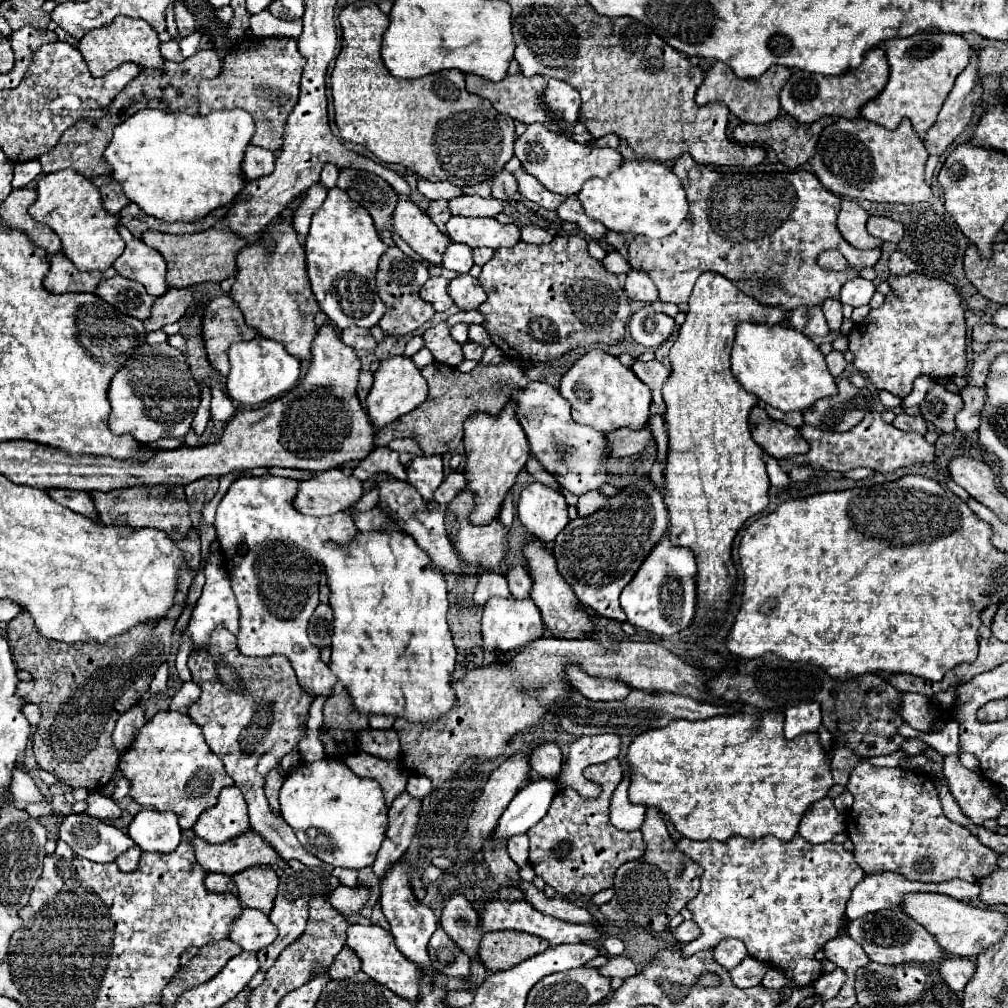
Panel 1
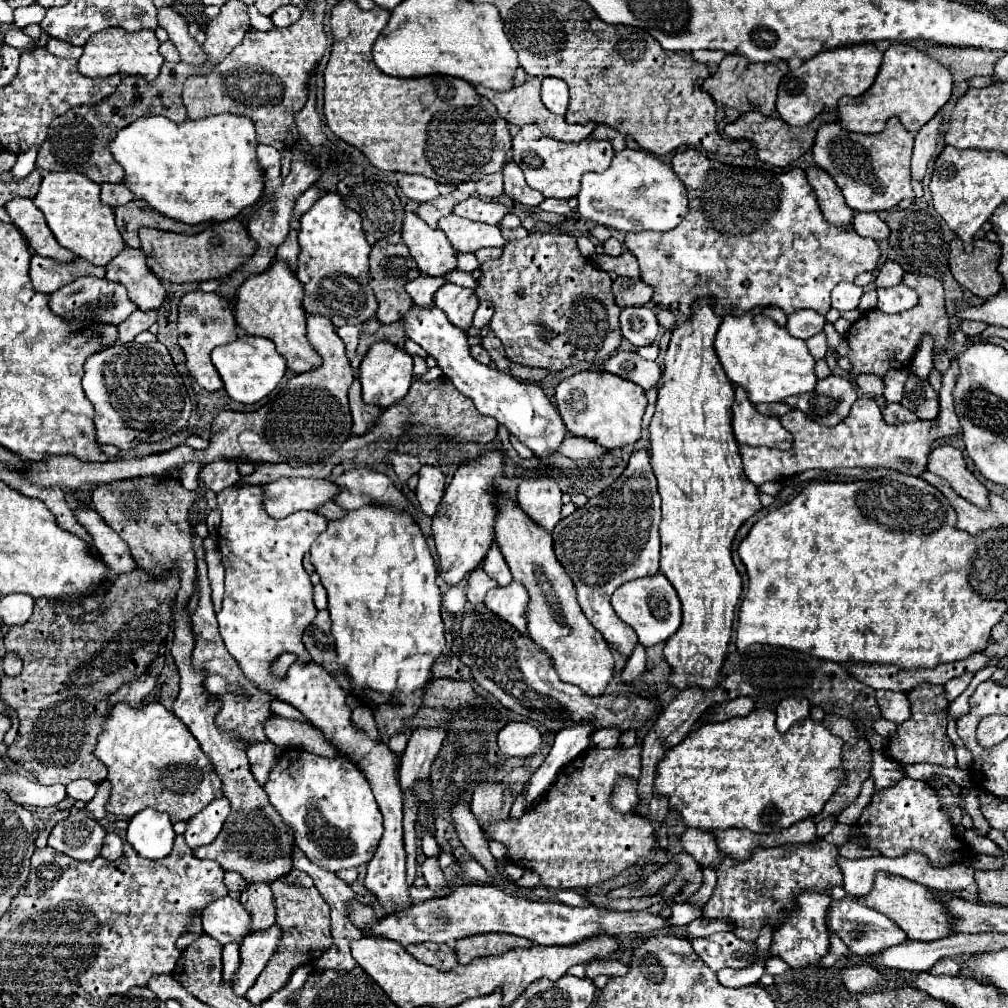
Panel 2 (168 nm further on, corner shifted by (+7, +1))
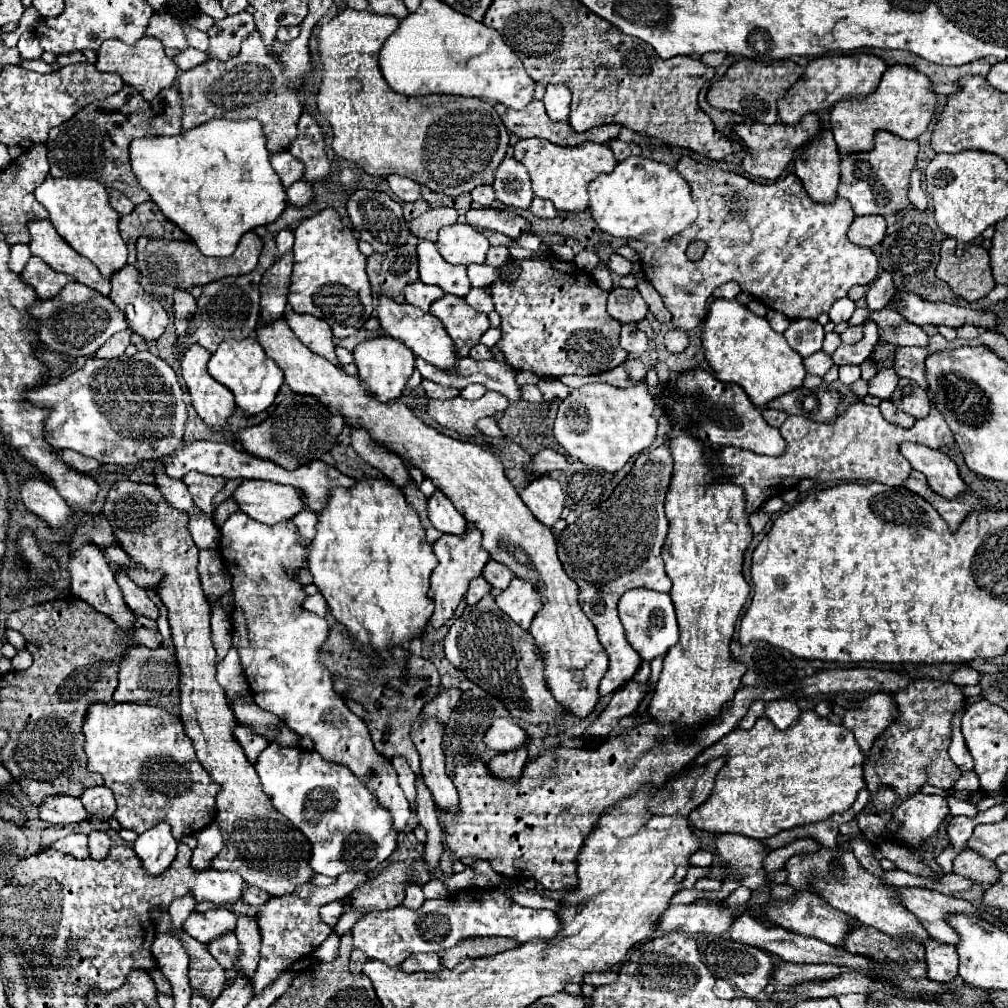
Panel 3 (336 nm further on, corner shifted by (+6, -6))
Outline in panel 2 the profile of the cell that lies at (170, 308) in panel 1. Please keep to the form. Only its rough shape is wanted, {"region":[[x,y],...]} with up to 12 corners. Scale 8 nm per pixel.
{"region":[[132,312],[118,324],[118,342],[132,342],[156,322],[158,312]]}

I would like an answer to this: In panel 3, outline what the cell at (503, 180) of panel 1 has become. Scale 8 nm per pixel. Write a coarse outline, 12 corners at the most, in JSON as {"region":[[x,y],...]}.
{"region":[[491,185],[475,187],[471,199],[489,207],[495,201]]}

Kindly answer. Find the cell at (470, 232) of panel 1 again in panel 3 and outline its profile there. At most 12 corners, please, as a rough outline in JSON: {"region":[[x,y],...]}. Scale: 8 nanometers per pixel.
{"region":[[471,225],[439,229],[447,263],[485,263],[489,241]]}

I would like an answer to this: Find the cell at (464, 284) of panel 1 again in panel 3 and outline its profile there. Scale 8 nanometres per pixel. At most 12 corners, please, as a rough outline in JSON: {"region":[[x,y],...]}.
{"region":[[455,295],[429,313],[443,323],[457,357],[467,357],[491,327],[487,315]]}

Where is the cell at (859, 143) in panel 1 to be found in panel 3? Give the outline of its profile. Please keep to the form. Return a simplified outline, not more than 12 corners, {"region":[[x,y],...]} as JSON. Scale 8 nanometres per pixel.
{"region":[[879,131],[873,151],[841,157],[837,193],[855,215],[911,205],[917,141]]}

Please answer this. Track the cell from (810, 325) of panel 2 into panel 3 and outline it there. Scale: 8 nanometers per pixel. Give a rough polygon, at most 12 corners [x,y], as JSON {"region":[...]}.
{"region":[[795,319],[783,333],[801,357],[821,349],[823,327]]}

